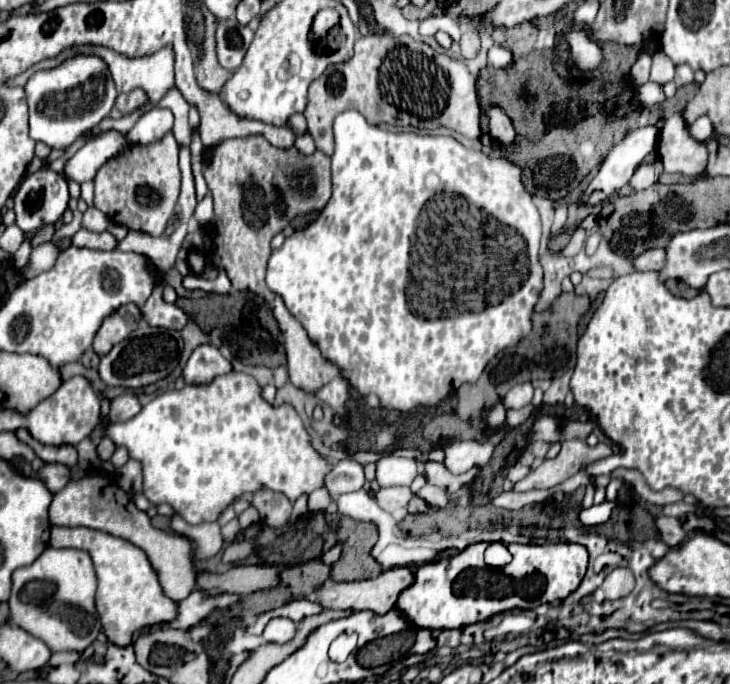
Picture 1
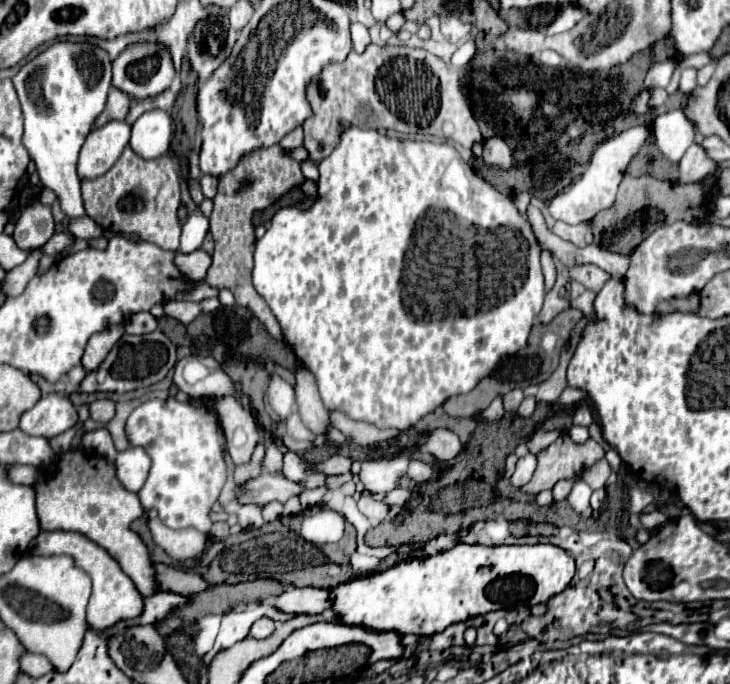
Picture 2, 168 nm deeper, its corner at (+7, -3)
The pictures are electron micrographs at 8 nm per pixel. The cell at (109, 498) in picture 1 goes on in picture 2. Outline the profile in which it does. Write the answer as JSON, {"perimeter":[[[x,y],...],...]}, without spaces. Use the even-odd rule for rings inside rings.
{"perimeter":[[[82,450],[58,454],[48,466],[42,466],[38,470],[34,492],[36,514],[42,530],[64,530],[86,536],[120,564],[122,572],[132,578],[142,596],[156,592],[156,586],[152,586],[152,560],[148,556],[148,548],[142,538],[130,530],[134,508],[142,506],[138,496],[124,490],[124,486],[116,478],[116,466],[112,460],[98,454],[88,454],[84,460]]]}

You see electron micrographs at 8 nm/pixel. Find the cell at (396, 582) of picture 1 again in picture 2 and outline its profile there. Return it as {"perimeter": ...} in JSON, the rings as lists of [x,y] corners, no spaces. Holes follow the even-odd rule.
{"perimeter":[[[290,588],[276,598],[276,608],[286,614],[322,614],[330,610],[330,592],[320,588]]]}

